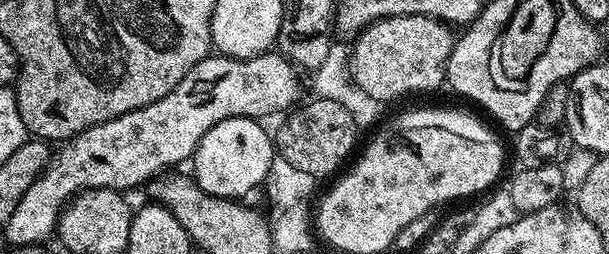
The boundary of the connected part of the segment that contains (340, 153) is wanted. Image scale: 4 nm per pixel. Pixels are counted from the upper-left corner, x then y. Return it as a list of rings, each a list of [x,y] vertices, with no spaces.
[[[320,96],[314,100],[308,105],[300,104],[283,117],[285,119],[279,125],[279,134],[274,134],[273,144],[278,156],[283,157],[286,163],[291,163],[299,171],[305,171],[316,179],[322,179],[330,173],[340,172],[339,164],[350,155],[355,145],[357,128],[353,116],[340,103]]]

